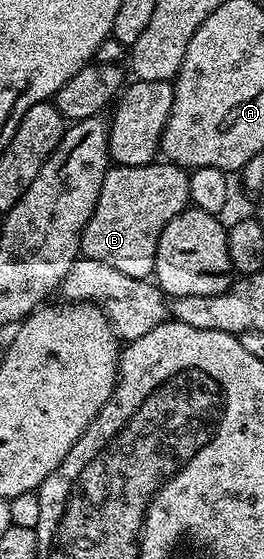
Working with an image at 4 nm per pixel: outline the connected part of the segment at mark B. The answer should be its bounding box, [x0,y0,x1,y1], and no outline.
[80,162,190,280]

